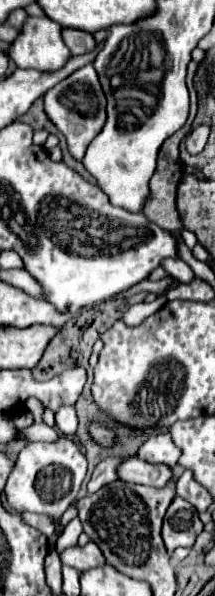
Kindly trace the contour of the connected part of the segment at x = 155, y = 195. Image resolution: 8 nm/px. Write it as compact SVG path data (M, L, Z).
M191 61L191 63L189 63L189 69L187 69L187 85L189 85L191 97L193 97L193 107L191 107L189 119L187 119L187 123L183 125L183 129L179 129L175 135L171 135L171 137L161 145L159 157L157 157L157 169L155 169L151 181L149 181L149 191L151 191L151 195L149 195L149 199L145 201L145 209L143 209L143 213L147 215L147 219L155 221L157 225L163 225L163 229L175 229L175 231L181 229L181 225L179 225L179 213L177 213L177 209L175 209L175 193L177 193L177 185L179 185L179 181L181 181L181 177L183 177L183 163L181 163L181 159L179 159L179 143L181 143L181 139L189 133L191 123L193 123L193 117L195 117L195 91L193 91L193 83L191 83L191 81L193 81L193 75L195 75L195 69L197 69L197 63Z

